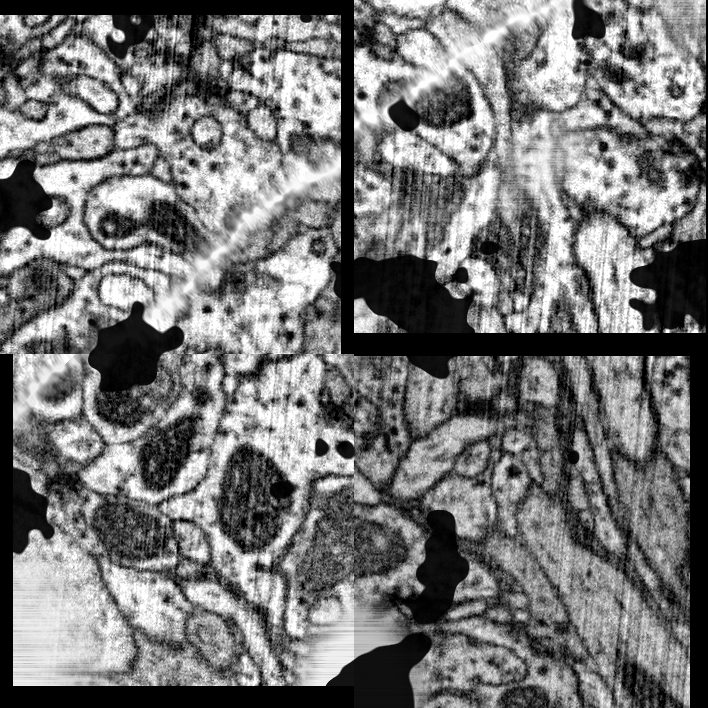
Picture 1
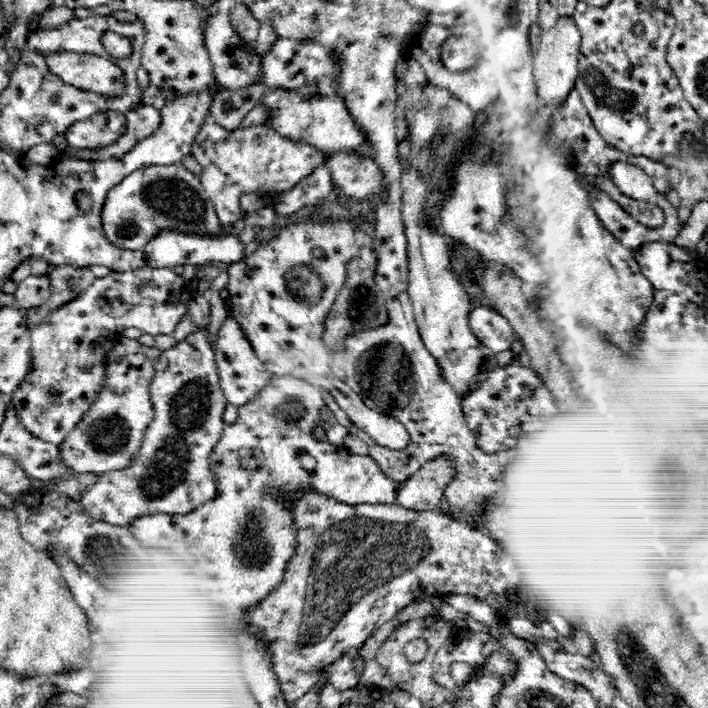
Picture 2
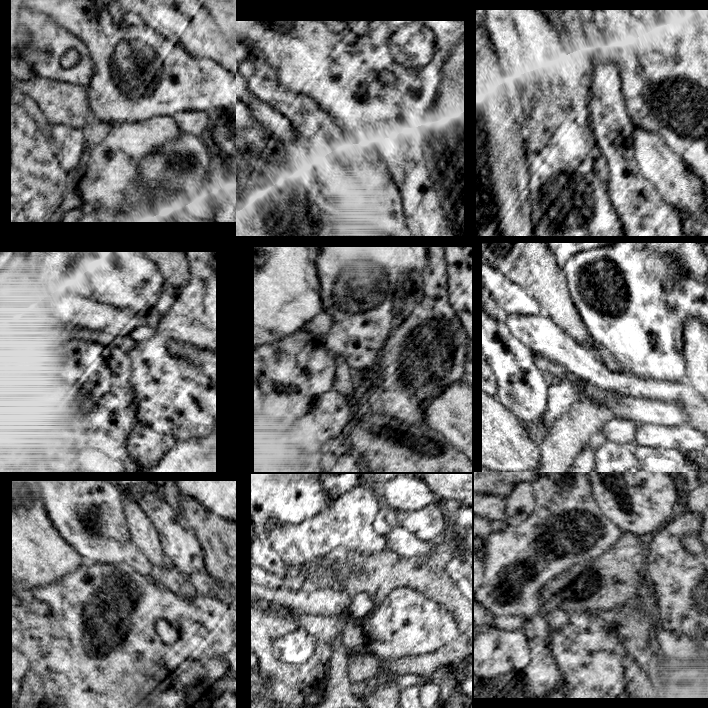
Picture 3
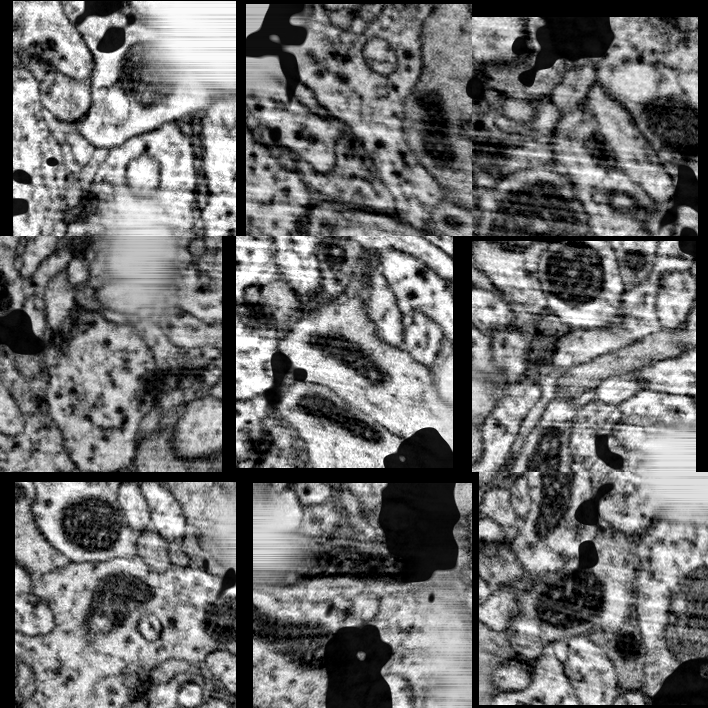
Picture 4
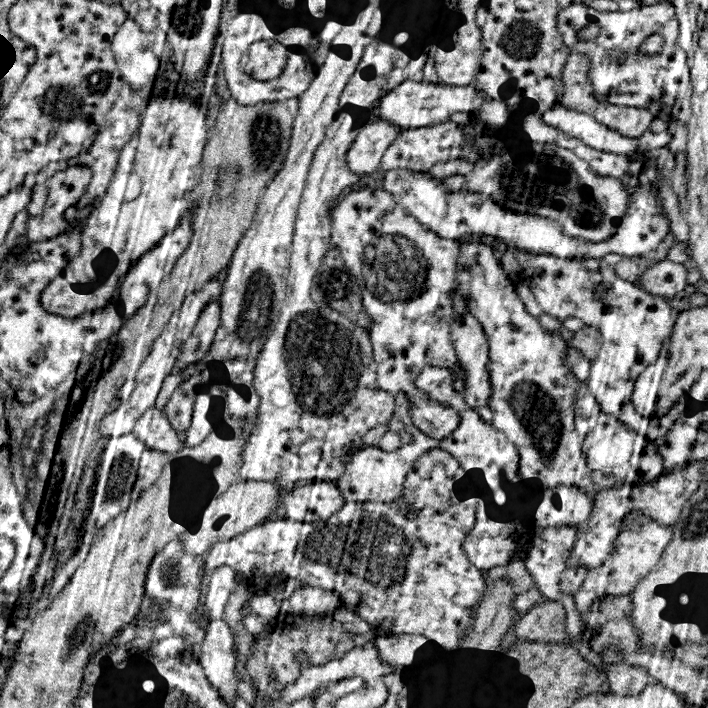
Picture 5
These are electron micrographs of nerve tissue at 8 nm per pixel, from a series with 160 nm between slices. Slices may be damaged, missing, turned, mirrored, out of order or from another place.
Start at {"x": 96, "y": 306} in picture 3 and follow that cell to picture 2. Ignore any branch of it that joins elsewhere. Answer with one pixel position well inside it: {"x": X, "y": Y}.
{"x": 33, "y": 292}

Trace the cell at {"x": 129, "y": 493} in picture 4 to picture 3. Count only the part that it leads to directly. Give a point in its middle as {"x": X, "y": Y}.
{"x": 144, "y": 533}

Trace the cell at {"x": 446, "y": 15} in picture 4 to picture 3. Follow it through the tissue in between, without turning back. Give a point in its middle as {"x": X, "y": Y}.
{"x": 482, "y": 142}

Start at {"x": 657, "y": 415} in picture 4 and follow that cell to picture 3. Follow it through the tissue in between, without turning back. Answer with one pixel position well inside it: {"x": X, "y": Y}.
{"x": 685, "y": 438}

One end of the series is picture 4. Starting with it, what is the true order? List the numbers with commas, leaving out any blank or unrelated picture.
4, 3, 5, 2, 1

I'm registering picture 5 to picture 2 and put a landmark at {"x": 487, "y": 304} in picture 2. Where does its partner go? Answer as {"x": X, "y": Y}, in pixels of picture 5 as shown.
{"x": 217, "y": 283}

